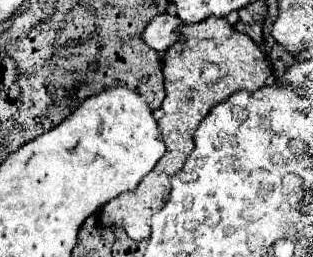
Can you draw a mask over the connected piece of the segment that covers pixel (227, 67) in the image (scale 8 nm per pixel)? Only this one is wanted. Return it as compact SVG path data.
M209 17L195 25L183 25L183 43L175 43L165 53L163 75L165 75L165 101L161 105L161 117L157 121L161 129L161 139L167 145L165 155L157 161L153 171L143 177L139 187L131 193L121 193L111 199L99 211L99 223L105 227L123 227L131 239L149 239L149 219L157 209L165 205L171 191L171 177L183 167L187 155L193 149L193 131L203 121L203 117L223 99L239 89L255 91L257 87L275 81L267 57L261 53L257 43L245 33L235 31L227 19Z

